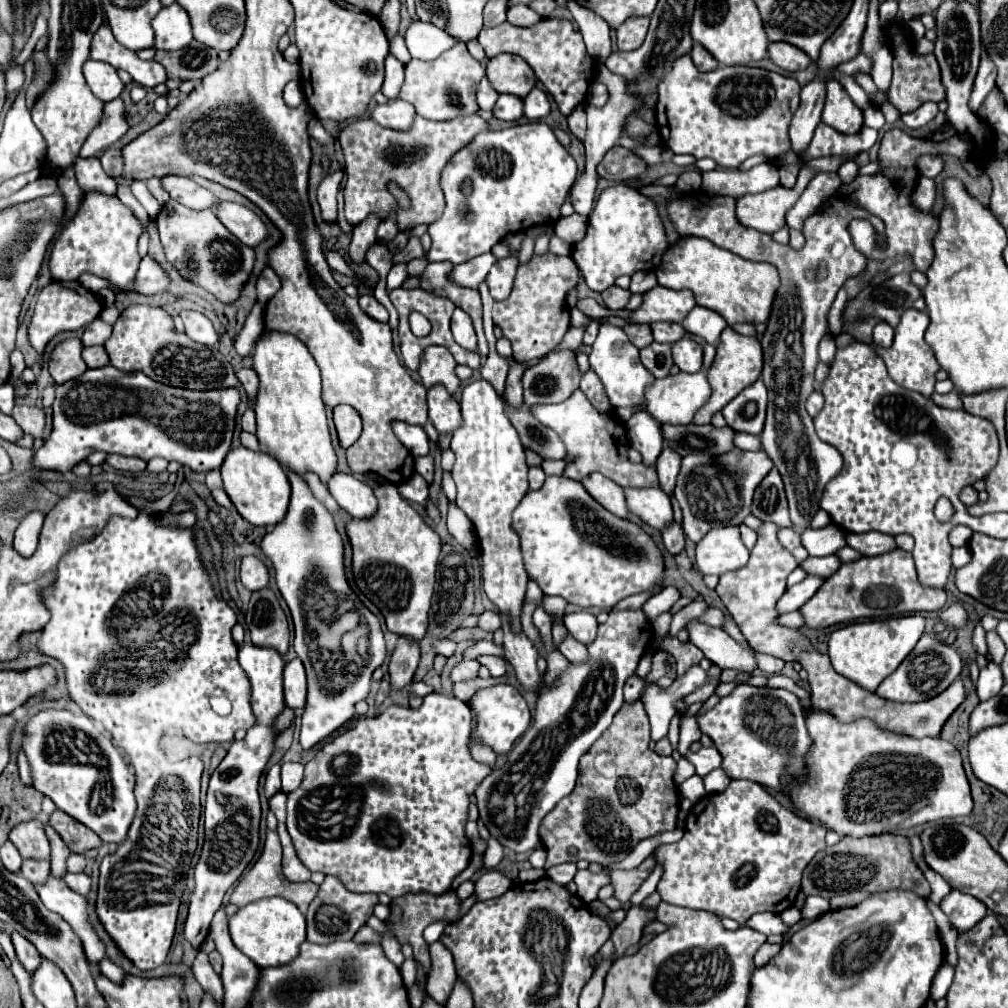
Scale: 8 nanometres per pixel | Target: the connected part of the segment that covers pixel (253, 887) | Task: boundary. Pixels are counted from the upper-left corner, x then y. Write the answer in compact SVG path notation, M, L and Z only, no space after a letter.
M269 831L267 833L267 839L265 839L265 847L263 847L263 853L261 857L255 861L255 865L243 873L243 877L239 879L235 891L231 893L231 903L237 905L237 907L245 907L247 903L253 903L257 899L265 899L265 897L283 897L291 903L295 903L303 913L307 911L309 903L313 901L313 897L317 895L317 889L319 885L313 883L313 881L303 881L303 883L293 883L289 879L285 879L283 871L281 871L281 843L279 843L279 837L275 831Z

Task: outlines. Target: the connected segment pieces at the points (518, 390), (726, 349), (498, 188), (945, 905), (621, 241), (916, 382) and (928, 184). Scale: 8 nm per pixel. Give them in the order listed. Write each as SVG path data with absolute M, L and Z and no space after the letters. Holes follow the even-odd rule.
M513 363L509 367L509 373L507 373L507 381L505 381L505 401L509 403L509 407L513 409L519 409L523 407L523 387L521 387L521 375L523 375L523 369L525 365L521 363Z
M727 327L721 333L721 339L717 343L717 355L715 361L711 365L711 369L707 371L709 377L709 385L713 389L709 405L705 405L705 409L699 409L697 415L693 417L695 425L707 425L711 423L713 413L721 411L733 397L737 397L745 387L753 385L759 375L761 375L761 365L763 365L763 353L761 353L761 343L755 337L745 337L737 331L733 331L731 327Z
M525 123L503 131L479 133L467 147L455 153L441 173L447 207L441 219L429 225L433 245L427 259L463 263L487 253L509 231L557 221L575 179L577 165L573 157L545 123ZM465 177L473 181L473 193L469 197L461 193L461 181Z
M951 889L949 897L945 897L941 901L941 909L959 931L971 929L987 913L985 905L979 899L969 897L967 893L961 893L961 891L955 891L955 889Z
M607 187L601 191L593 213L589 215L589 227L583 241L573 247L573 259L583 271L587 285L595 291L605 291L615 285L619 275L633 275L637 271L655 271L661 265L661 257L667 251L669 241L663 227L663 219L657 211L657 203L641 195L633 187Z
M905 309L905 313L901 315L901 323L895 327L895 341L889 349L881 349L879 345L873 345L873 349L877 351L877 355L885 361L889 377L909 389L909 391L917 391L923 397L931 397L933 395L933 385L935 385L935 373L939 371L937 359L933 357L933 351L929 349L929 345L925 343L923 335L925 329L929 325L929 315L925 311L917 311L917 309Z
M919 179L917 189L913 193L913 205L917 209L931 209L935 203L935 181L933 179Z

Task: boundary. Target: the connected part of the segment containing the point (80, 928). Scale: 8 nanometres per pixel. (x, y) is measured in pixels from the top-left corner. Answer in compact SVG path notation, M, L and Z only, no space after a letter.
M49 879L43 885L35 885L35 889L37 889L41 901L45 903L45 907L59 913L71 925L71 929L79 935L79 939L83 941L83 949L85 949L87 959L91 963L97 963L99 959L103 959L105 957L105 943L99 939L97 931L89 923L87 897L73 893L63 881L57 881L57 879Z

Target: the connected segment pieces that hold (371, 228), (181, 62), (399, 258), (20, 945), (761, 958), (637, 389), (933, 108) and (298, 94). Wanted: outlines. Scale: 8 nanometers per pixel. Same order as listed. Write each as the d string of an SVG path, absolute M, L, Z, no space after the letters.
M369 215L365 221L354 226L349 243L349 257L353 263L365 263L367 251L377 243L377 227L381 225L379 215Z
M191 41L179 51L157 51L155 61L167 69L169 79L177 81L199 81L219 67L217 51L199 41Z
M411 237L409 243L407 243L407 247L403 251L395 253L393 263L407 263L407 261L411 261L415 257L423 257L423 255L425 255L425 251L423 251L423 245L421 245L419 237Z
M17 931L11 933L11 941L13 941L13 947L15 947L15 953L17 953L17 959L23 963L23 967L31 973L39 967L39 961L41 961L41 955L37 953L37 949L33 949L33 943L31 941L25 941L25 937L21 937Z
M765 943L765 945L763 945L757 953L755 953L755 957L753 957L755 967L761 967L761 965L769 963L769 959L771 959L771 957L775 957L775 955L779 953L779 949L781 949L781 945L771 945L771 943Z
M601 325L599 335L589 353L589 367L599 375L611 407L635 407L645 402L645 389L653 385L653 373L649 373L639 359L639 349L629 341L625 331L615 325Z
M923 103L919 109L901 115L901 121L911 129L919 129L927 125L935 115L937 115L937 103Z
M289 81L287 87L285 87L283 97L285 97L285 103L287 103L289 107L299 107L299 105L303 103L303 91L301 91L301 85L299 85L297 81Z

